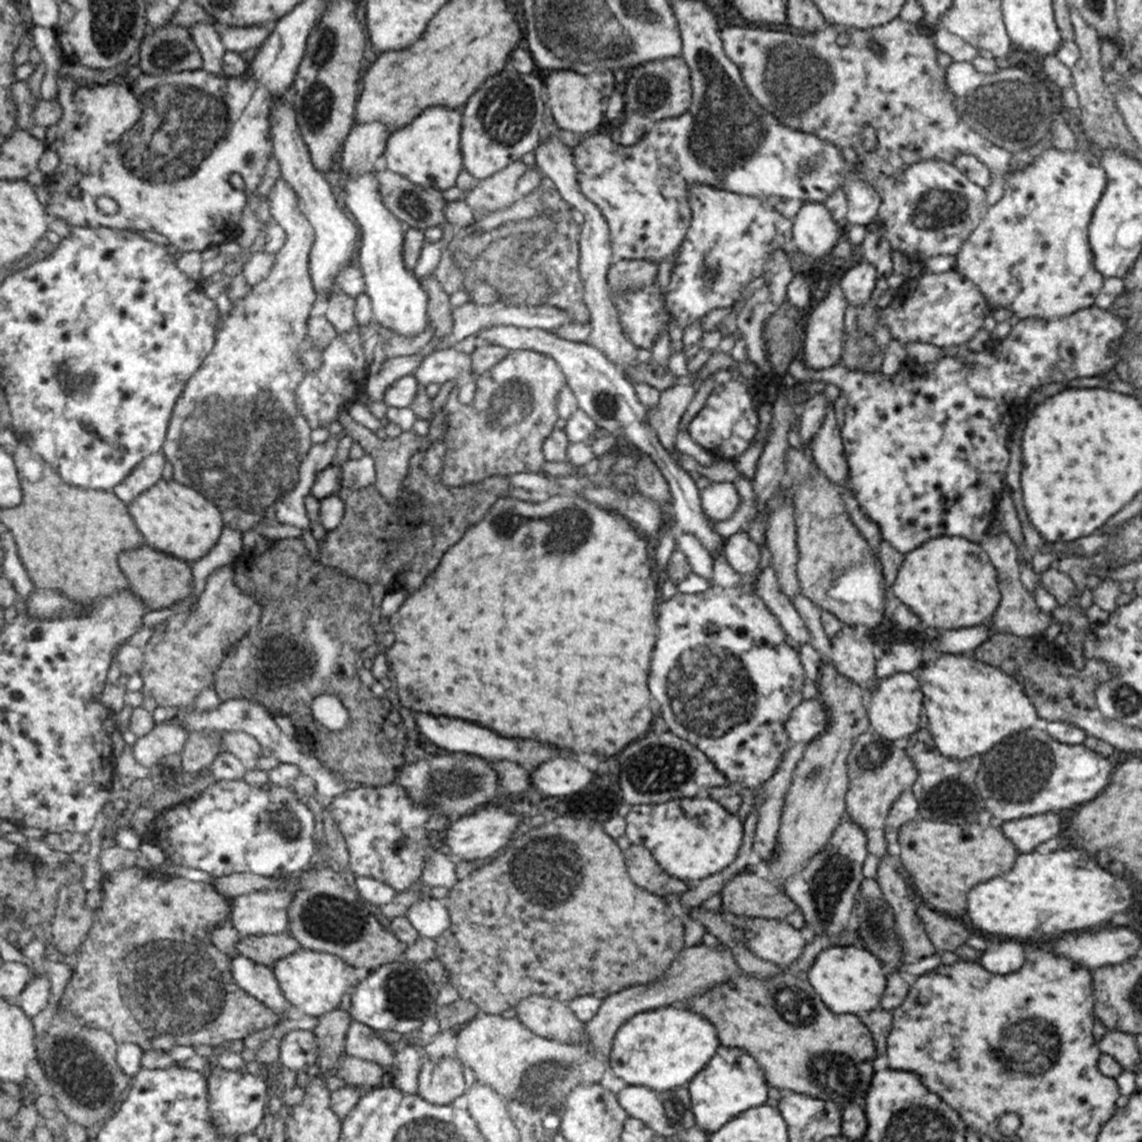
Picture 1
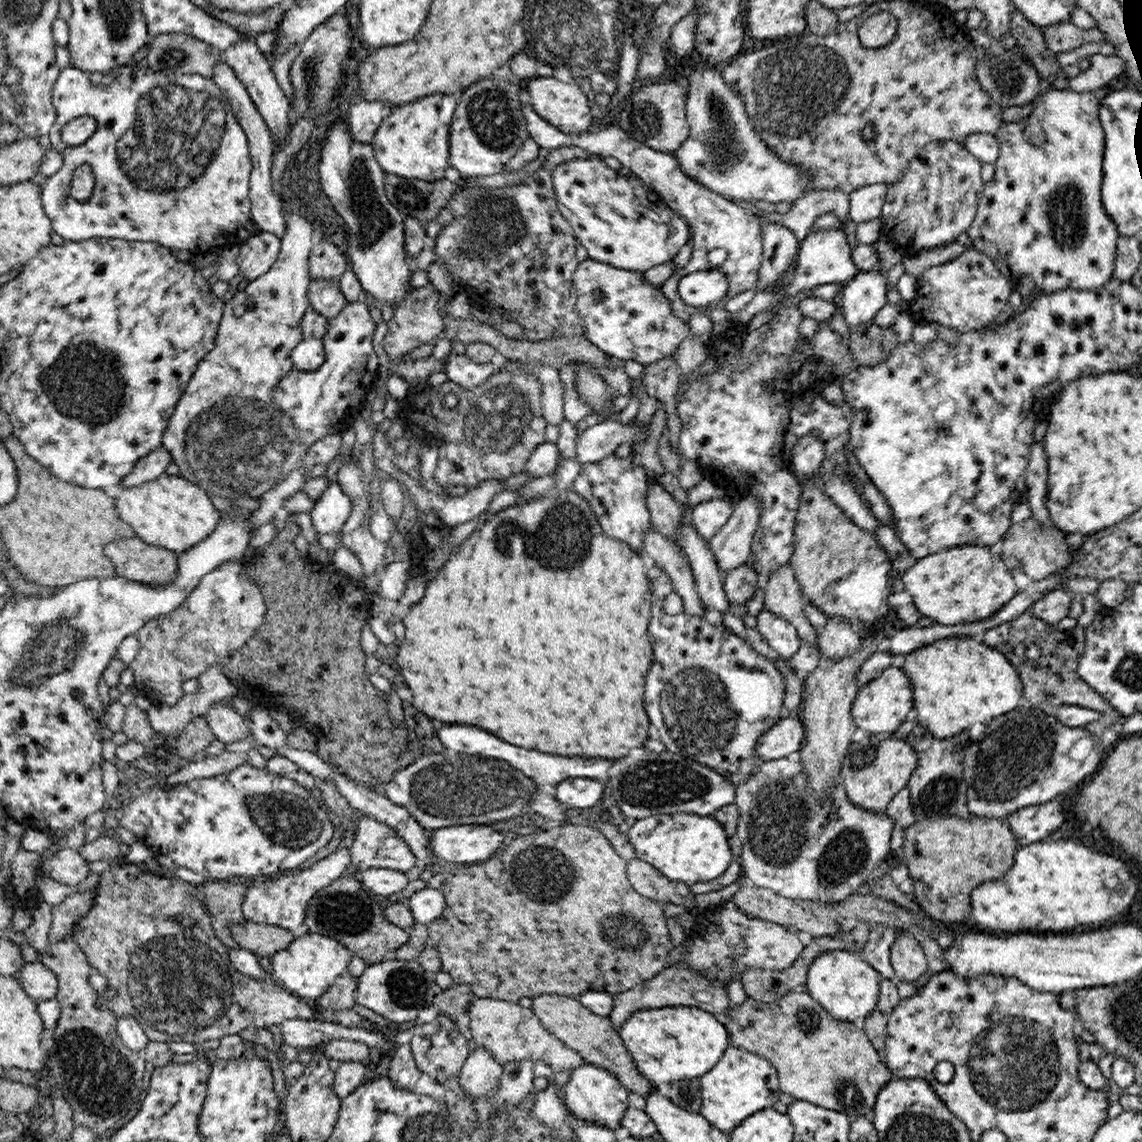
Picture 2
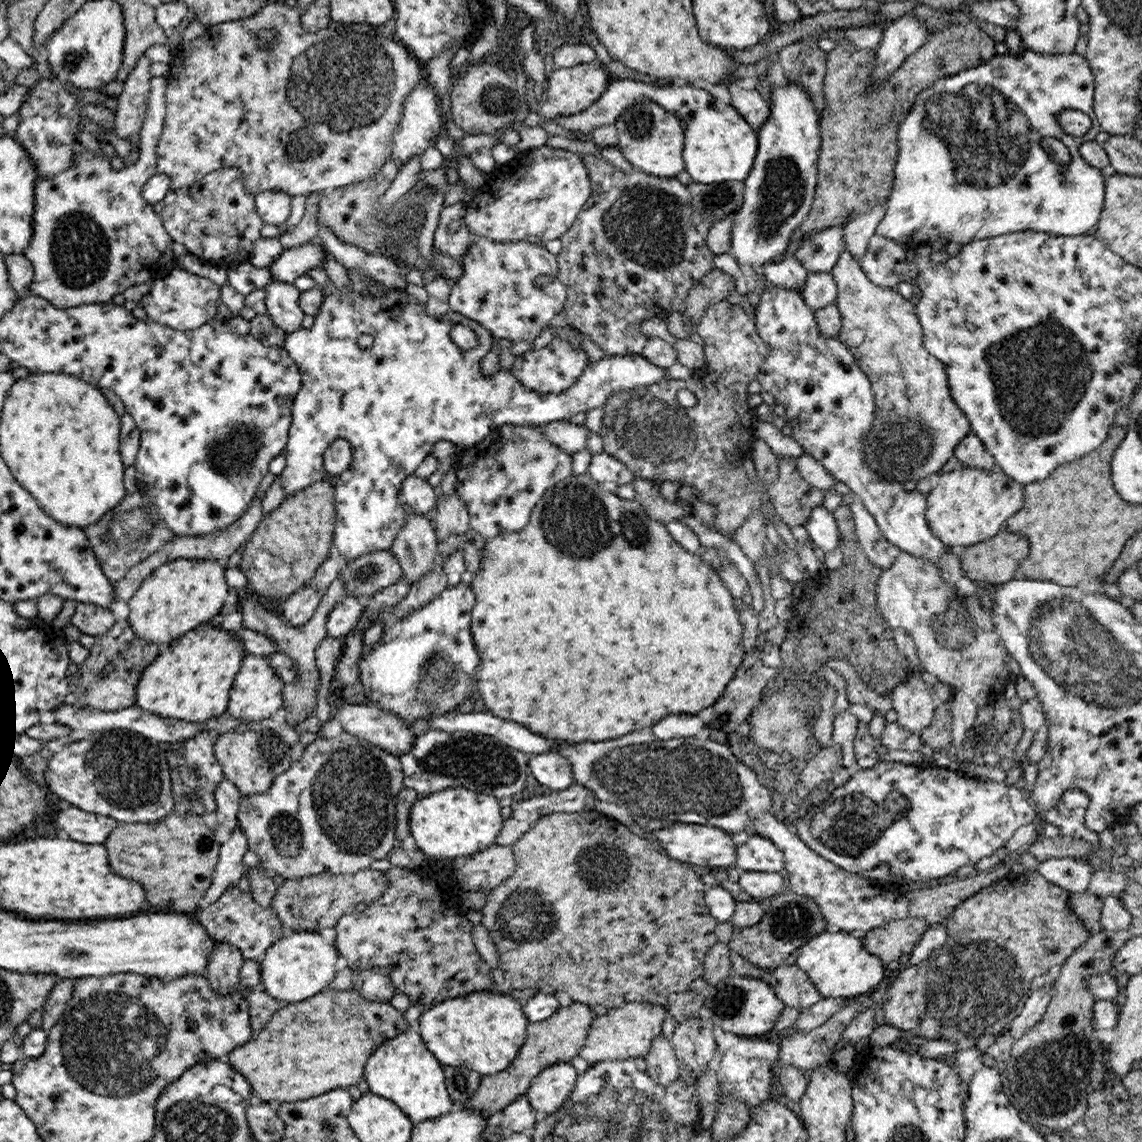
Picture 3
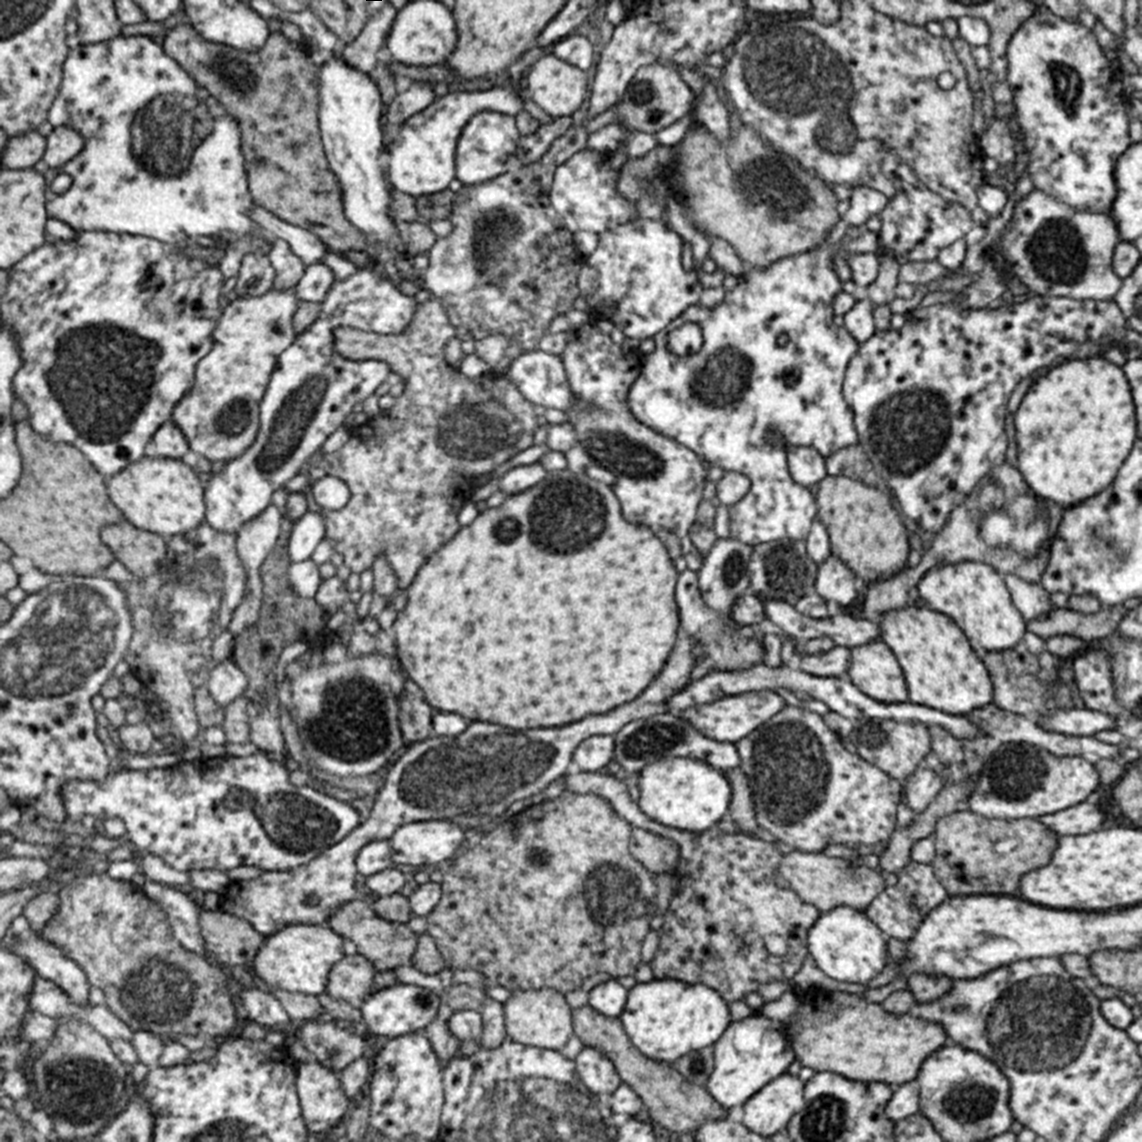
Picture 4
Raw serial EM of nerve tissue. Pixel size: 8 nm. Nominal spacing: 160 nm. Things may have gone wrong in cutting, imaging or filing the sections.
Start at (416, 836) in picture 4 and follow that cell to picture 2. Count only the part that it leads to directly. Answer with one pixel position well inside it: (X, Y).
(471, 844)

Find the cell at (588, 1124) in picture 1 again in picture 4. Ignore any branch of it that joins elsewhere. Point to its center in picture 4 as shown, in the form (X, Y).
(596, 1069)

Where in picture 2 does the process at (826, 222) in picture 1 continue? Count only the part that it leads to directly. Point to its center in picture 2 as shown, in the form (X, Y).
(823, 258)

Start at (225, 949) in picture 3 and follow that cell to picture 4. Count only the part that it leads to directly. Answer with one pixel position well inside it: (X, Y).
(925, 990)

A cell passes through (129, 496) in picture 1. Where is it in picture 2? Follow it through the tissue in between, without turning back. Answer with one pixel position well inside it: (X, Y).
(154, 466)

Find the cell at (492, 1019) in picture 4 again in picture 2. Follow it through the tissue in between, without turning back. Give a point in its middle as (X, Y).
(481, 1075)

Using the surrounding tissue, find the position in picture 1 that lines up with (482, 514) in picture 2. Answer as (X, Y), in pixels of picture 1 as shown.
(481, 510)

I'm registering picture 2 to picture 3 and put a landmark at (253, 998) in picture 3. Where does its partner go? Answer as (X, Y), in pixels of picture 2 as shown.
(883, 1011)

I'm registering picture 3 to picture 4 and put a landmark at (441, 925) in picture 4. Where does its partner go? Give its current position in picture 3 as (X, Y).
(704, 926)

